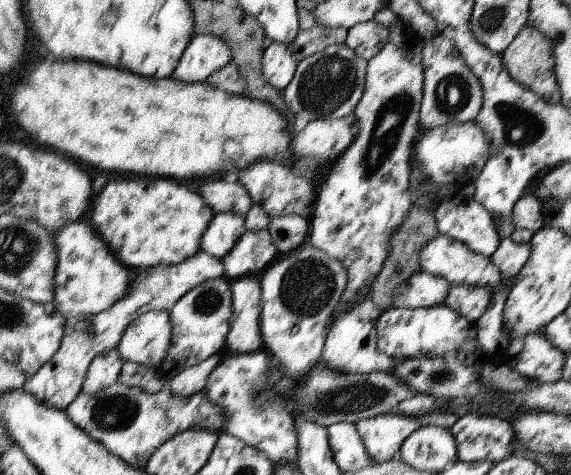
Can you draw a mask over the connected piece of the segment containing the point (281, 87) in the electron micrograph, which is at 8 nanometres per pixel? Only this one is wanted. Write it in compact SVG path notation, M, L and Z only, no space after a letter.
M274 41L261 56L262 75L278 91L284 91L292 81L298 62L293 60L291 47Z

